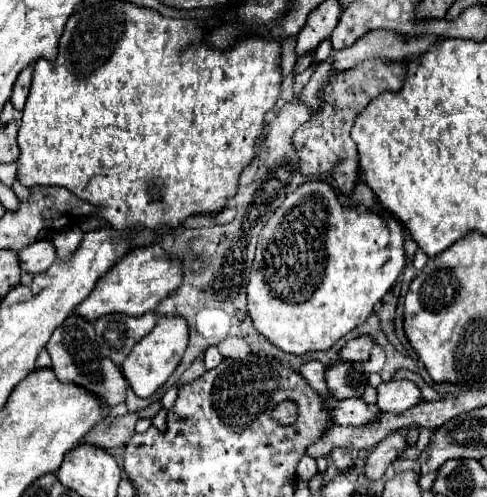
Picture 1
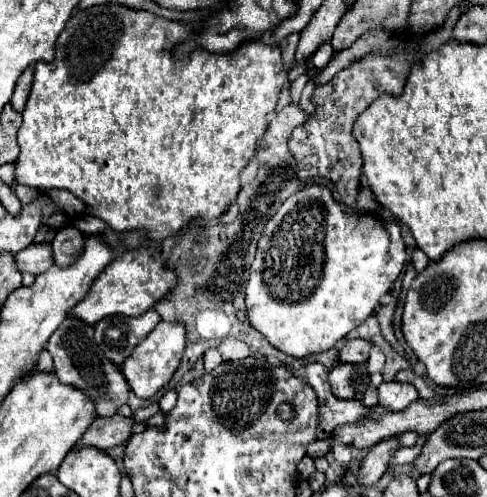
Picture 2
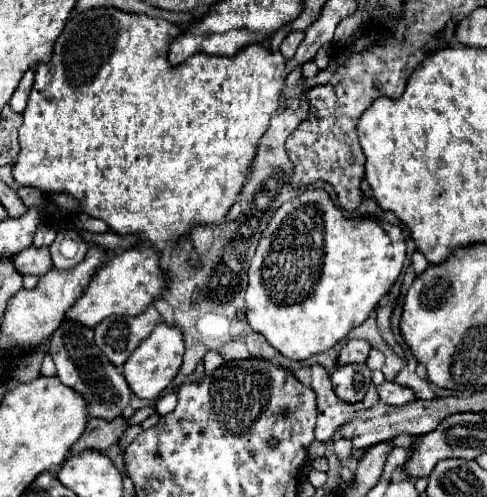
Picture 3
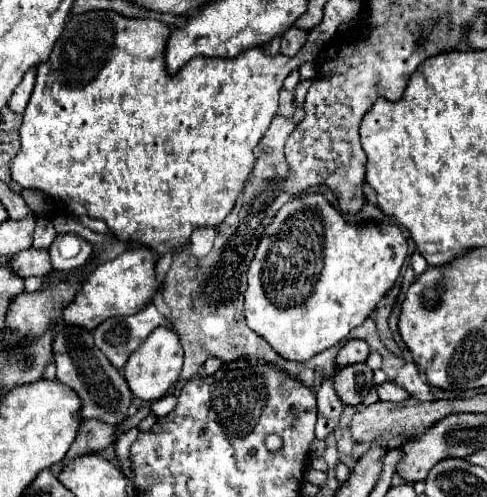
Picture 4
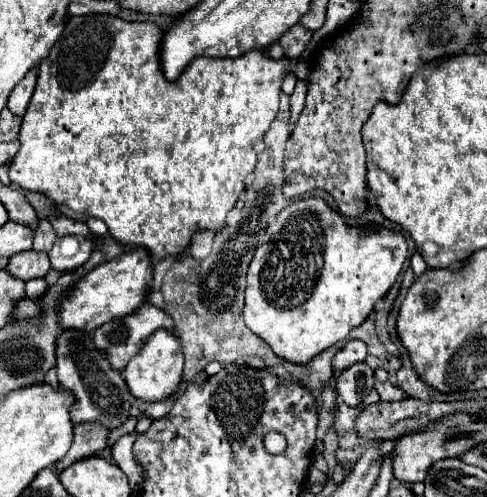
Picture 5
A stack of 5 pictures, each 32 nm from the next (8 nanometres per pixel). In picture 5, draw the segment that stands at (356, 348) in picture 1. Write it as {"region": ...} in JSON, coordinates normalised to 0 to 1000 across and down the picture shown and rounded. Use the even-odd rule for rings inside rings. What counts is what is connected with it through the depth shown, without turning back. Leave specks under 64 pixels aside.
{"region":[[[719,684],[682,724],[682,740],[686,748],[702,748],[706,740],[719,740],[731,728],[747,728],[752,724],[752,692],[743,684]]]}

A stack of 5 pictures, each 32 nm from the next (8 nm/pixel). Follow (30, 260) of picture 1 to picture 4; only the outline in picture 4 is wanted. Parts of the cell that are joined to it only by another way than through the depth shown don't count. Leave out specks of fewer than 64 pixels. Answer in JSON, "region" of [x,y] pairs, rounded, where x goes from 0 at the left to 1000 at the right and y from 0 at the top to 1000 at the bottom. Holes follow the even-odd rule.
{"region":[[[62,499],[62,503],[49,503],[33,515],[25,515],[21,539],[41,559],[62,559],[62,555],[90,559],[107,543],[107,531],[103,531],[103,515],[94,503]]]}

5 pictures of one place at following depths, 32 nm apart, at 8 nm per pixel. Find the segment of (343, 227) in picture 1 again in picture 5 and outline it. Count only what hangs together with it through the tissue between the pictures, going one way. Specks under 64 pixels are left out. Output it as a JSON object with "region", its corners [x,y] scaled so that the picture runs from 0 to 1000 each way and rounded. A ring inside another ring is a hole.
{"region":[[[624,398],[624,402],[604,402],[587,423],[579,423],[571,435],[567,435],[567,447],[554,451],[542,467],[542,491],[526,499],[526,511],[513,527],[513,539],[509,539],[509,555],[505,555],[505,612],[501,612],[501,628],[505,628],[505,656],[530,676],[538,680],[567,716],[575,716],[579,724],[587,728],[600,728],[600,732],[632,732],[645,716],[653,716],[657,708],[674,704],[678,696],[686,696],[690,688],[706,684],[715,676],[715,668],[731,656],[739,656],[756,632],[764,628],[772,604],[789,600],[789,592],[801,584],[801,575],[813,567],[821,543],[825,543],[825,531],[834,523],[834,483],[821,467],[809,467],[809,463],[797,463],[797,459],[760,459],[756,467],[735,467],[735,459],[723,459],[723,455],[710,455],[706,451],[706,439],[698,431],[690,431],[686,423],[674,419],[674,410],[661,402],[661,398]]]}

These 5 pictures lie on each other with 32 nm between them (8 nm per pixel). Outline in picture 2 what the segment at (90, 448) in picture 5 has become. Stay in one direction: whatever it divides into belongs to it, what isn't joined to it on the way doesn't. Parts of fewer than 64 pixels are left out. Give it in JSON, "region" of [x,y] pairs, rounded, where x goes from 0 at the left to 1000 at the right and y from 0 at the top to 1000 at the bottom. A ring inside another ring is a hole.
{"region":[[[230,837],[230,841],[197,841],[185,861],[172,869],[172,877],[156,889],[152,905],[164,905],[172,897],[193,897],[201,905],[218,905],[230,897],[246,897],[263,885],[267,877],[267,861],[271,861],[275,845],[271,837]]]}

